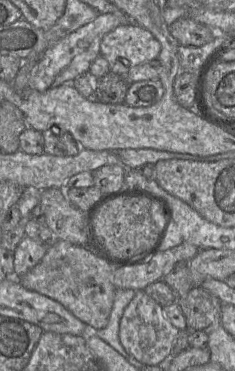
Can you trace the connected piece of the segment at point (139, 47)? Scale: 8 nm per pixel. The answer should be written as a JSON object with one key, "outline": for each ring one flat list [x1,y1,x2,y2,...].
{"outline":[[137,23,123,24,107,33,100,44,100,55,103,56,109,65,111,72,127,77,133,67,158,59,161,50,159,41,147,29]]}

